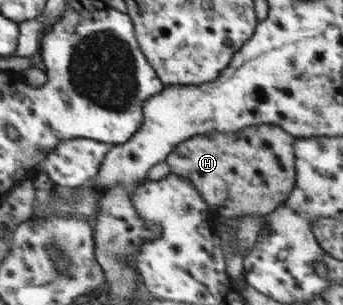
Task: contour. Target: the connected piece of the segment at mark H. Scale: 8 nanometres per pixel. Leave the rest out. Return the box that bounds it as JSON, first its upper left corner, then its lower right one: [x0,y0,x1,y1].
[168,124,297,220]

